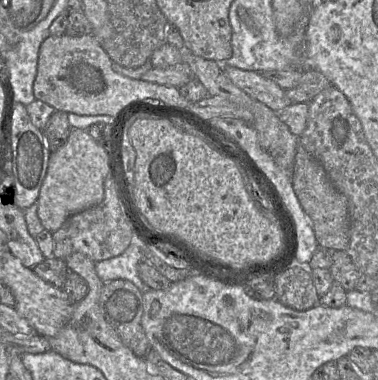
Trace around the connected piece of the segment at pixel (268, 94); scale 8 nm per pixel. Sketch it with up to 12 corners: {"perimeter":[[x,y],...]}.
{"perimeter":[[231,66],[234,85],[273,111],[291,105],[286,91],[261,73]]}

